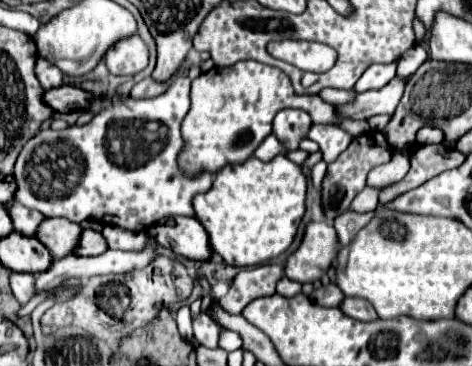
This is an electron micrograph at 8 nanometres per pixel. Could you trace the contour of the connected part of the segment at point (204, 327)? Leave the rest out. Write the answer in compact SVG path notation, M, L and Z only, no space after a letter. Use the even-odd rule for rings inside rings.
M200 313L198 317L194 317L192 327L194 327L194 339L198 341L198 345L210 347L210 349L218 347L220 327L216 327L216 323L212 323L212 319L206 313Z

